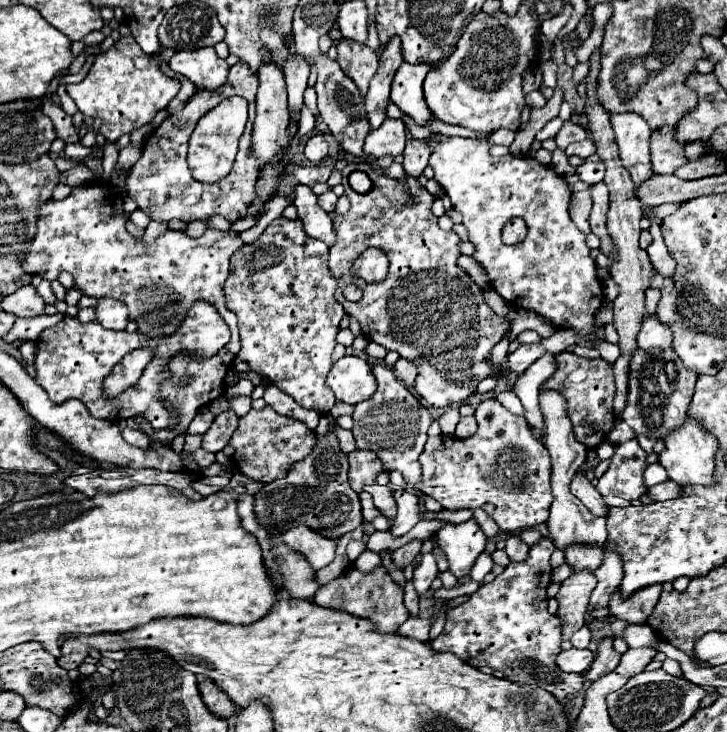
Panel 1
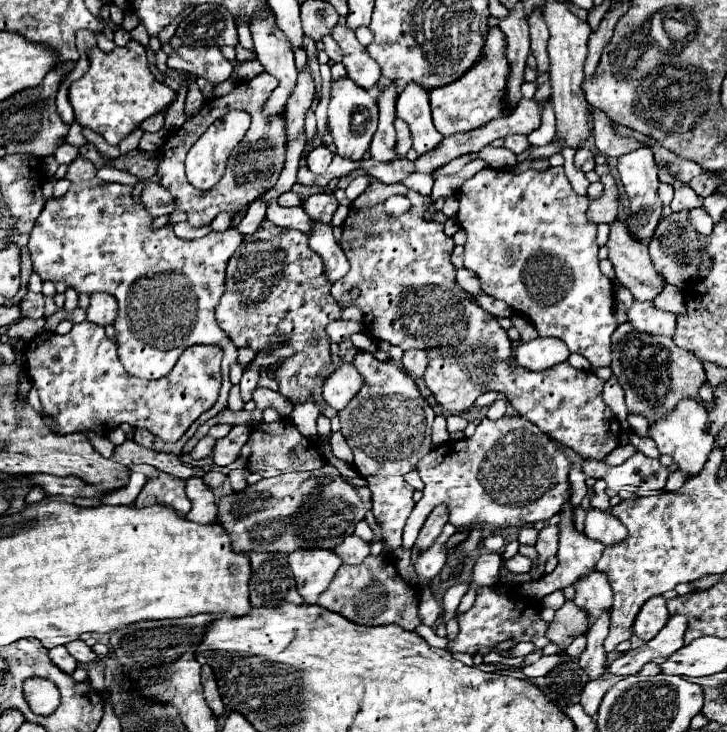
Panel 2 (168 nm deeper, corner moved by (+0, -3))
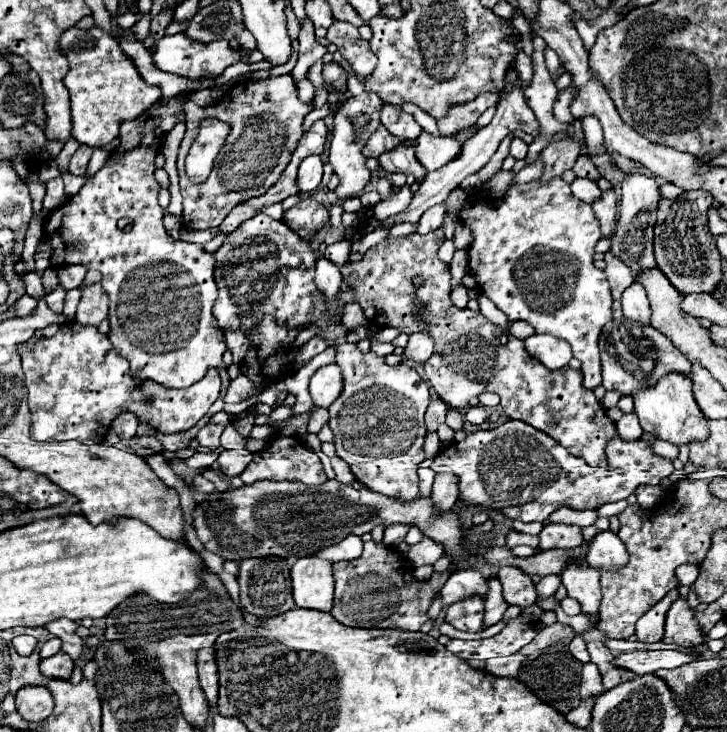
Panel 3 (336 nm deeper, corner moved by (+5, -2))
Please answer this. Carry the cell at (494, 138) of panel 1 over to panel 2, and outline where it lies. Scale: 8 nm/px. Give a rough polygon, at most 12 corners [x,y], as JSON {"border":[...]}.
{"border":[[508,135],[506,149],[520,155],[530,147],[526,135]]}

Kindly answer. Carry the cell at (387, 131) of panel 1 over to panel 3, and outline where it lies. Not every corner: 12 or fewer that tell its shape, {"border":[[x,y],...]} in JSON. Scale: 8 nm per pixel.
{"border":[[383,106],[381,124],[397,138],[417,140],[421,126],[397,106]]}

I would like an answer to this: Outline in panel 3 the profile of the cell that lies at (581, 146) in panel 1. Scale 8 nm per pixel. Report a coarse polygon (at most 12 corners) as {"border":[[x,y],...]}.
{"border":[[587,154],[573,166],[575,176],[597,180],[601,176]]}

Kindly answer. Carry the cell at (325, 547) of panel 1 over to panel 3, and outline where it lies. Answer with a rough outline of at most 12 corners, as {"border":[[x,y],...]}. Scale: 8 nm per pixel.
{"border":[[303,556],[291,568],[299,608],[329,612],[333,564]]}

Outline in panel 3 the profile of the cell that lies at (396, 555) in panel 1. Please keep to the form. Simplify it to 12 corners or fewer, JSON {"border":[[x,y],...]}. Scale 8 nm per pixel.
{"border":[[435,476],[431,500],[439,514],[457,504],[457,480]]}

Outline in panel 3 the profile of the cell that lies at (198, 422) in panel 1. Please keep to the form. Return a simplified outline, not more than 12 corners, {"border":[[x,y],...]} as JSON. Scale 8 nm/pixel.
{"border":[[231,424],[221,434],[221,448],[245,448],[245,440]]}

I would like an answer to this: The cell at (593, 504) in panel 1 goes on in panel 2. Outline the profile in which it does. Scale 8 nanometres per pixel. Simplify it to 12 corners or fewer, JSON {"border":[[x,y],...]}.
{"border":[[586,513],[584,531],[604,547],[618,545],[628,535],[612,513]]}

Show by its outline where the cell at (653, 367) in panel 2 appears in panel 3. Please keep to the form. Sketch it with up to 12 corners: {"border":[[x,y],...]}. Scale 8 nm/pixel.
{"border":[[611,320],[603,386],[623,396],[691,362],[653,326]]}

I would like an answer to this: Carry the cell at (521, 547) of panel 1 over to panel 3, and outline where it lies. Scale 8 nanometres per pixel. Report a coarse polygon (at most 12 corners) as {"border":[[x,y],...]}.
{"border":[[515,566],[499,568],[503,596],[521,608],[535,602],[531,576]]}

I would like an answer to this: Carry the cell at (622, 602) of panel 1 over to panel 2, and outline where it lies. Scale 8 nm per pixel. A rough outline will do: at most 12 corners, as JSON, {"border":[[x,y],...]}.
{"border":[[652,597],[634,621],[634,633],[650,641],[668,621],[666,599]]}

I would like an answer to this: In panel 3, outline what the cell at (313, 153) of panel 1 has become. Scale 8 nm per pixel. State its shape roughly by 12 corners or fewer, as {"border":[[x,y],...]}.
{"border":[[307,156],[297,174],[301,192],[313,192],[321,184],[321,156]]}

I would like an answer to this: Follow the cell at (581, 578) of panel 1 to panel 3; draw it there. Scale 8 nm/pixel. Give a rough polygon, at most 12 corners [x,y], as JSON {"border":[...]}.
{"border":[[545,626],[519,652],[519,680],[557,712],[579,706],[575,630]]}

